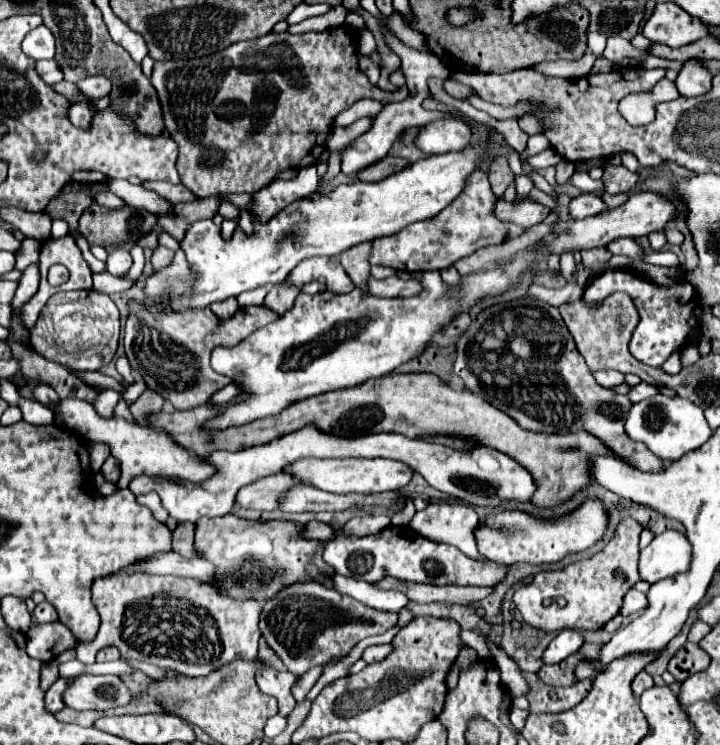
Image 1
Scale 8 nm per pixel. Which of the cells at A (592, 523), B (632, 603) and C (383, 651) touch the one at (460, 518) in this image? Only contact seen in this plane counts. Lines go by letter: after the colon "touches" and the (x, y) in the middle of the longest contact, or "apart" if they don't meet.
A: touches (475, 541)
B: apart
C: apart

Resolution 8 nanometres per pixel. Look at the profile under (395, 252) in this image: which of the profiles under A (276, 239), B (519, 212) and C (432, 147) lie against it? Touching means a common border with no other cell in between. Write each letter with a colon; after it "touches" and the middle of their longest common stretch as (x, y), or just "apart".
A: touches (433, 215)
B: touches (496, 214)
C: apart

